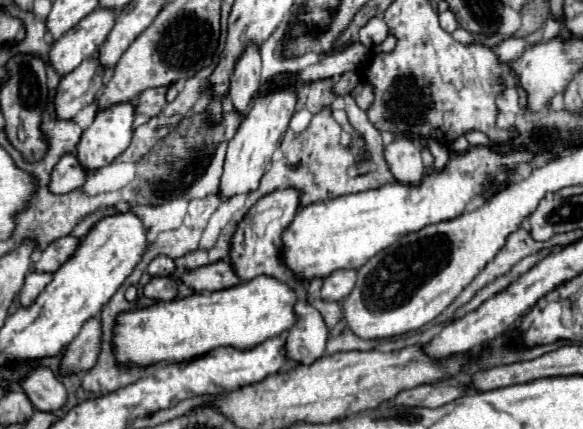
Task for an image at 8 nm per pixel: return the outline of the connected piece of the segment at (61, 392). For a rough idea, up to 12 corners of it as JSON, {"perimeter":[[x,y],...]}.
{"perimeter":[[34,368],[22,382],[40,412],[66,406],[64,384],[48,370]]}

